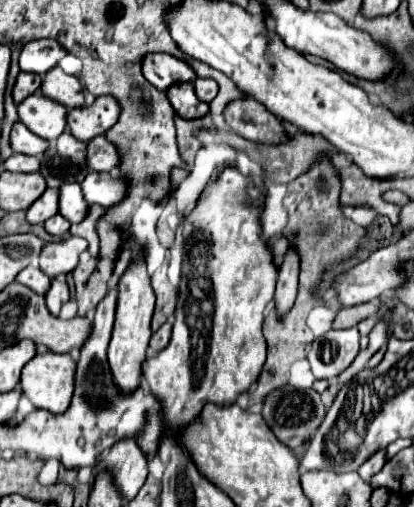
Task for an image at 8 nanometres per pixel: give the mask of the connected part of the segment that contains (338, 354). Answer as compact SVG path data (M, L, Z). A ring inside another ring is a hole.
M357 327L325 333L309 351L309 363L315 379L331 379L343 373L359 353Z

